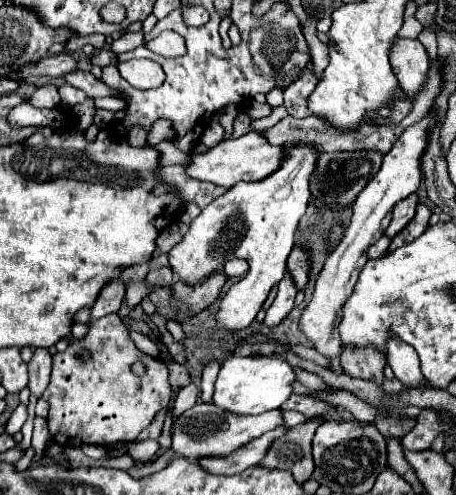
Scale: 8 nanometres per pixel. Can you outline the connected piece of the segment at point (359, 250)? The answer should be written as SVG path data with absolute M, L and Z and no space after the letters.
M431 109L421 121L409 125L393 143L393 149L385 155L383 165L379 173L369 181L369 185L359 193L355 205L353 205L353 217L351 225L345 231L345 237L337 245L337 249L329 255L317 283L315 283L315 293L311 303L301 315L301 331L307 335L307 339L315 345L315 349L327 357L331 357L331 365L335 373L343 373L339 367L339 357L337 349L341 349L341 337L339 337L339 323L343 317L343 305L351 297L353 287L357 283L357 277L367 263L367 249L383 235L391 221L391 211L395 203L401 199L409 197L419 189L421 183L421 155L425 153L429 139L431 139L431 129L437 125L437 111Z

